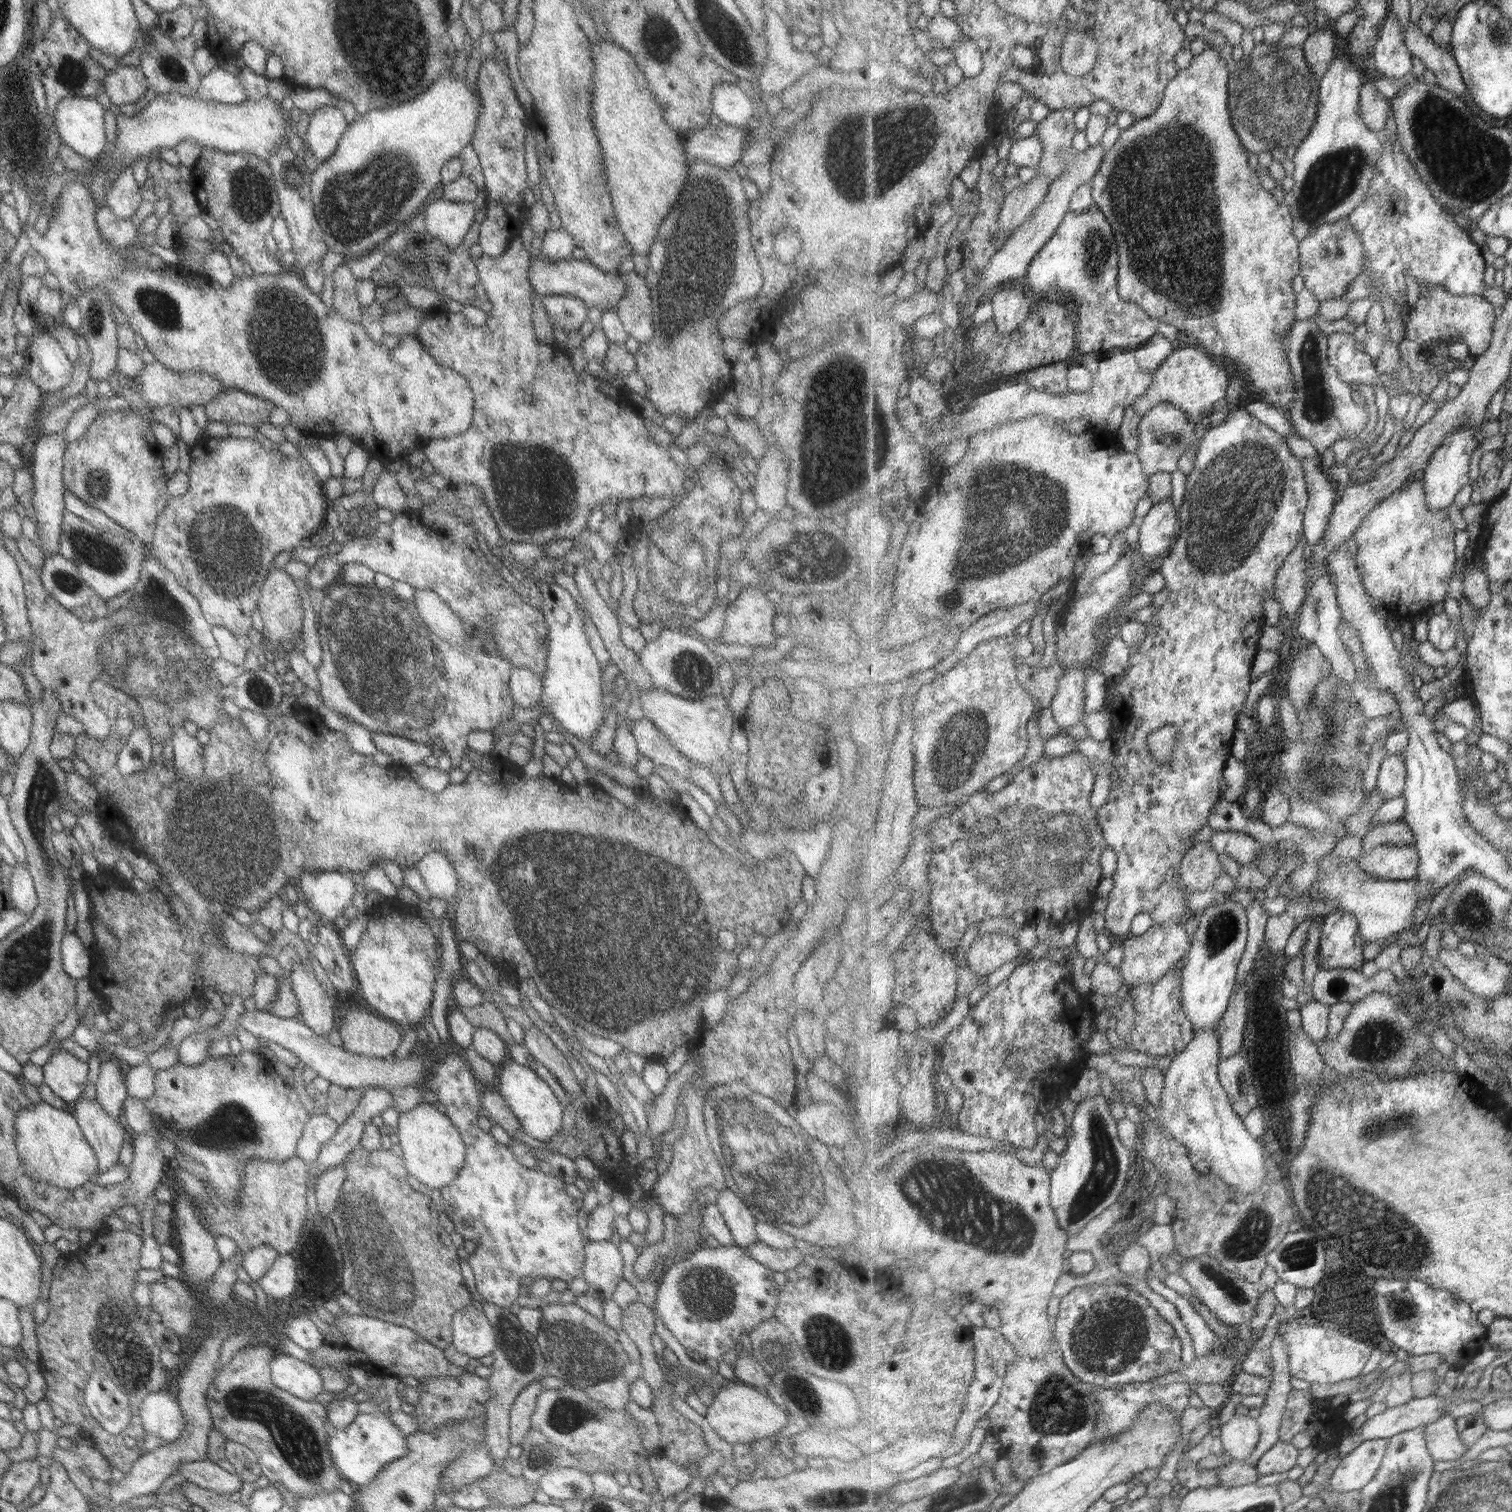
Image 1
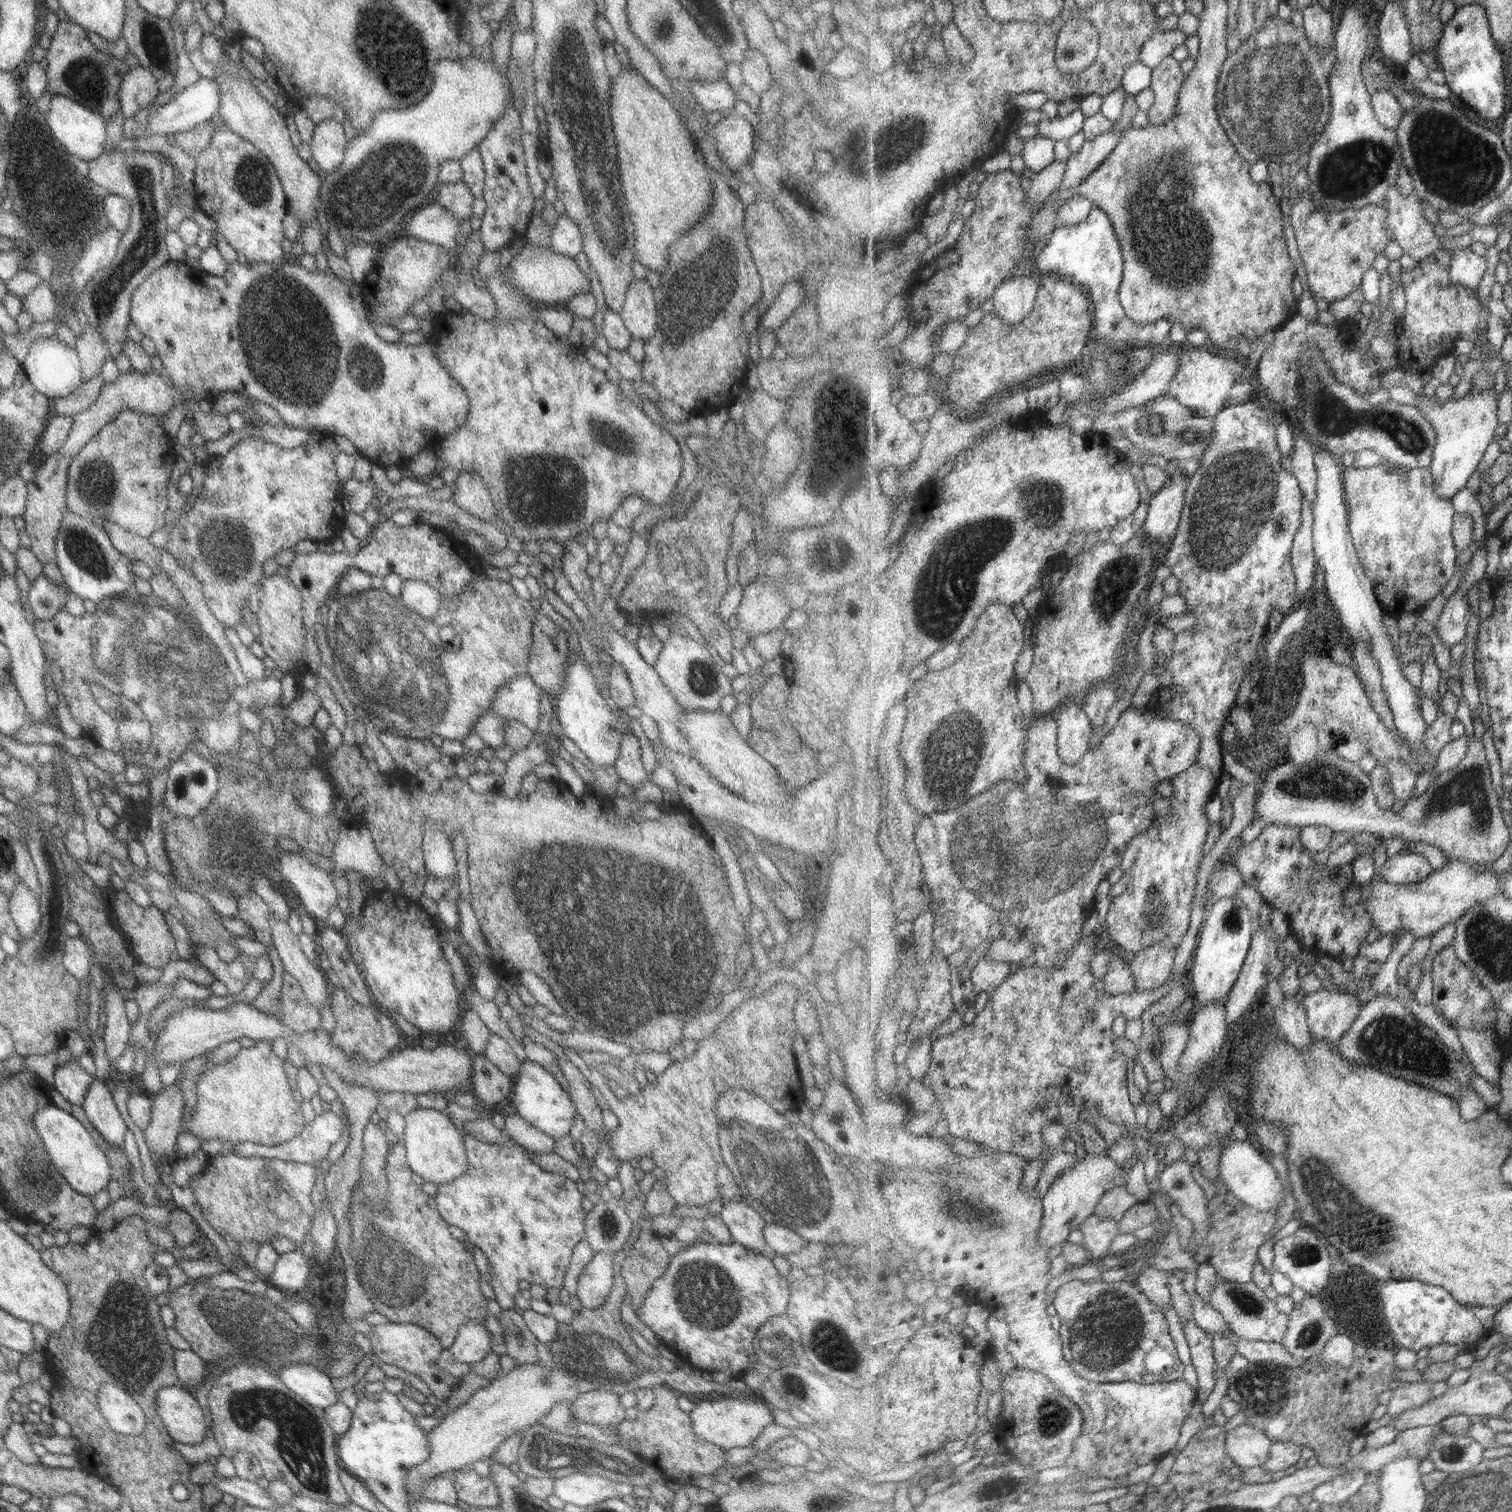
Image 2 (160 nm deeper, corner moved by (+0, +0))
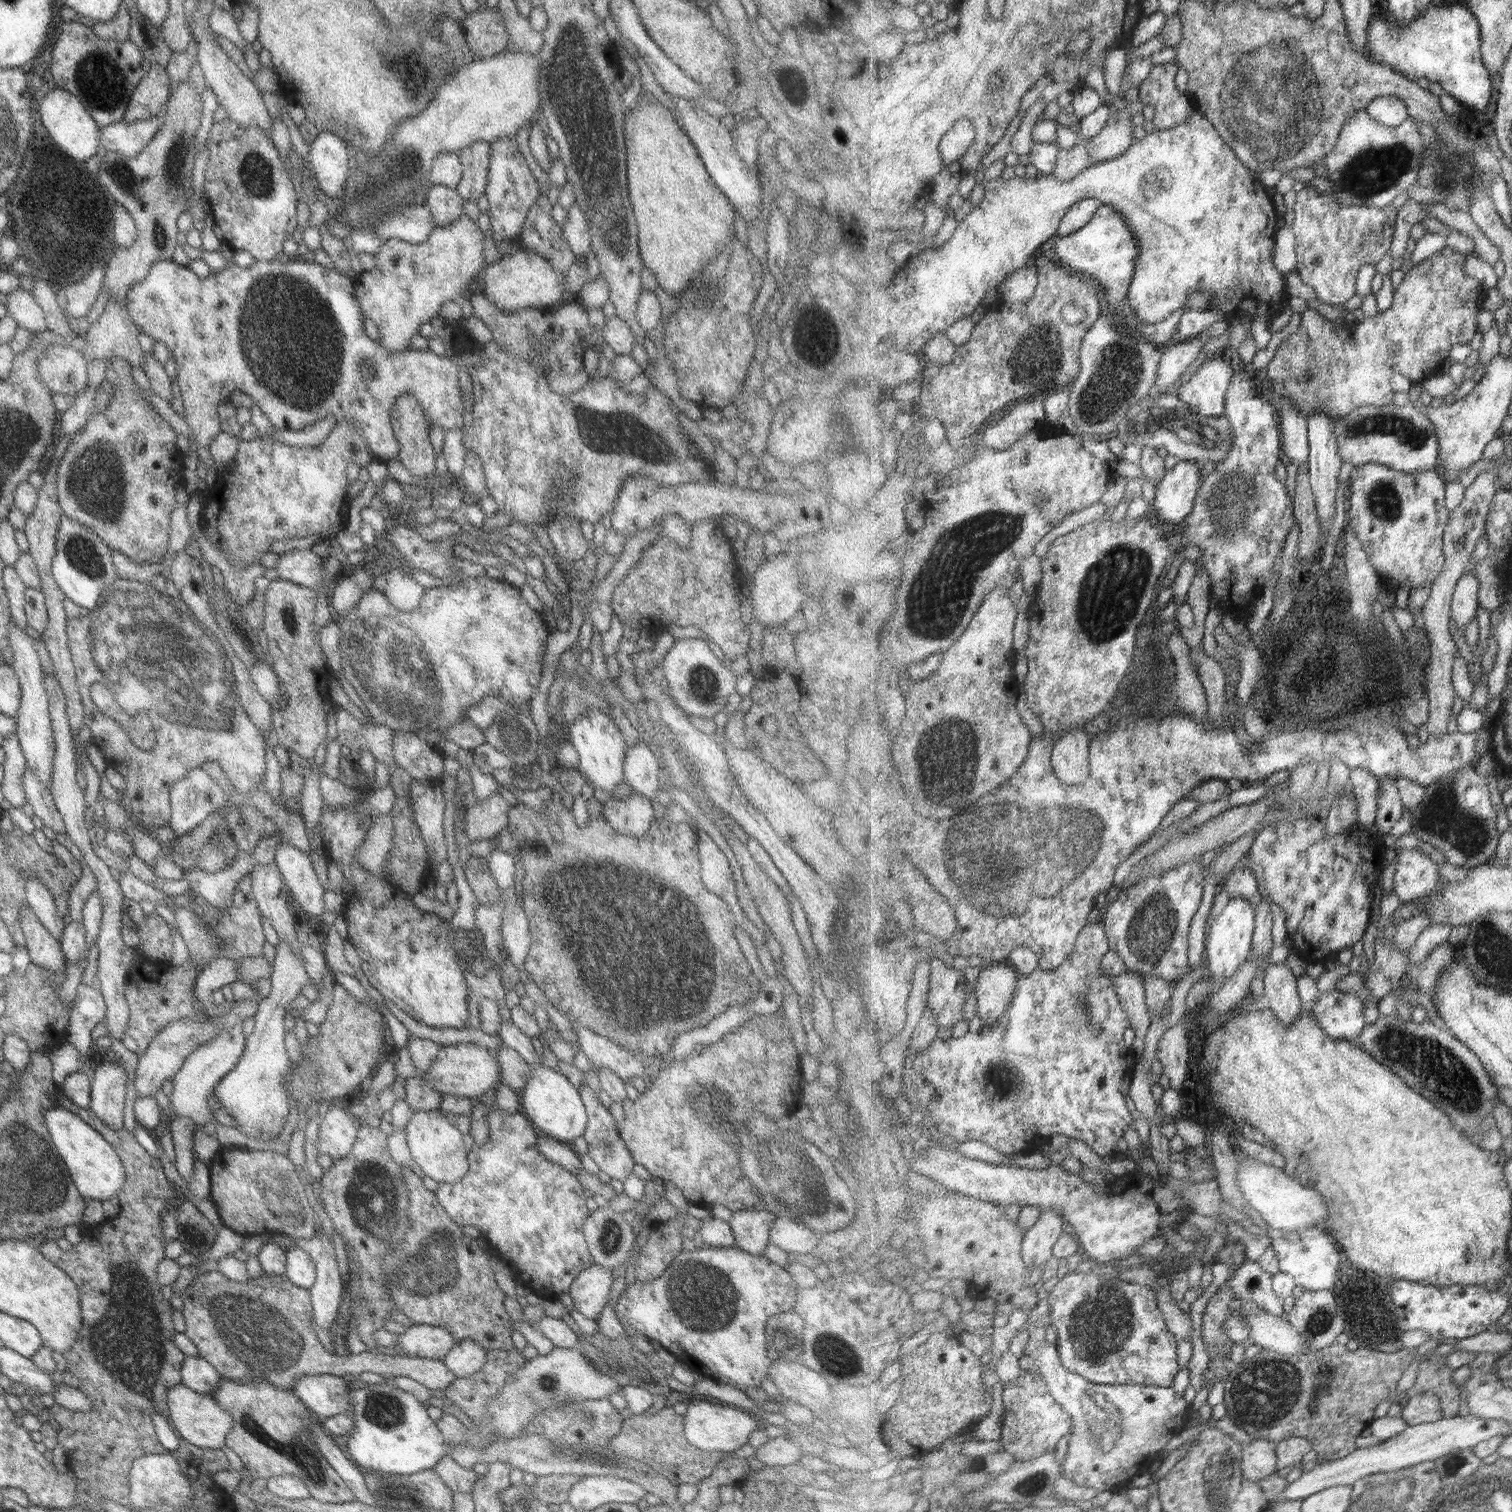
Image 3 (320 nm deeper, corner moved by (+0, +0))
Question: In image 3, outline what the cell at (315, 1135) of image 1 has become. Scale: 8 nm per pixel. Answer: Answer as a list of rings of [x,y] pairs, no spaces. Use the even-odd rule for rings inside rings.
[[[330,1104],[318,1124],[317,1154],[326,1154],[333,1160],[344,1157],[354,1143],[361,1124],[361,1120],[346,1108]]]

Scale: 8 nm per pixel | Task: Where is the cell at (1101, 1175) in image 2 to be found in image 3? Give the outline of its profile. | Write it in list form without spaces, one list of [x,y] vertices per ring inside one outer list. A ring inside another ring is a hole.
[[[1058,1208],[1041,1212],[1036,1223],[1027,1230],[1022,1244],[1022,1255],[1027,1268],[1043,1266],[1054,1256],[1054,1246],[1063,1232],[1064,1216]]]

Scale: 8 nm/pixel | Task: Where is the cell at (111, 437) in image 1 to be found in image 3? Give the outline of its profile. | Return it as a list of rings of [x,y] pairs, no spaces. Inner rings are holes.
[[[110,358],[108,361],[104,380],[112,388],[110,400],[103,412],[93,414],[75,434],[75,438],[71,438],[67,450],[59,458],[55,476],[56,503],[63,516],[94,531],[95,536],[111,552],[117,551],[137,565],[153,566],[155,559],[161,559],[169,553],[169,515],[176,505],[175,488],[181,483],[183,454],[175,446],[175,432],[140,395],[130,364],[118,358]]]

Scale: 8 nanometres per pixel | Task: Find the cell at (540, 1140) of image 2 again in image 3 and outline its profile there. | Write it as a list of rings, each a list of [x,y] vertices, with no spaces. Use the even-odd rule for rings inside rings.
[[[537,1132],[536,1145],[548,1161],[563,1167],[572,1175],[583,1169],[579,1162],[579,1155],[572,1150],[569,1144],[560,1143],[554,1138]]]

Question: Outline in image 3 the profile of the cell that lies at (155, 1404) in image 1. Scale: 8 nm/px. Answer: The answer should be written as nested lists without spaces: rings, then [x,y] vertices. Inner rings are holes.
[[[181,1384],[173,1386],[166,1393],[166,1410],[168,1421],[181,1440],[201,1449],[213,1449],[219,1453],[223,1448],[223,1440],[231,1431],[231,1416],[217,1408],[217,1404],[207,1395],[193,1392]]]

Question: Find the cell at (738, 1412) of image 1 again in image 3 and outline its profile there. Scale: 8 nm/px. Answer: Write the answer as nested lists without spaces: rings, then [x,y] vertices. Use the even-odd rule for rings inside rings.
[[[697,1402],[697,1404],[689,1404],[682,1416],[683,1435],[685,1441],[691,1447],[706,1452],[726,1452],[738,1450],[745,1444],[749,1438],[749,1434],[753,1430],[762,1427],[755,1417],[749,1413],[743,1413],[743,1410],[722,1404],[710,1404],[709,1402]]]

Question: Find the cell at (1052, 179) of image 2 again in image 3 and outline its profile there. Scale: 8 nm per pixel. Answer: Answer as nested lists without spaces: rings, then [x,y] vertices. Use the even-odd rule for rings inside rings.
[[[1087,139],[1081,140],[1072,149],[1060,149],[1057,168],[1053,175],[1062,181],[1075,178],[1079,173],[1087,170],[1094,164],[1094,158],[1090,155]]]

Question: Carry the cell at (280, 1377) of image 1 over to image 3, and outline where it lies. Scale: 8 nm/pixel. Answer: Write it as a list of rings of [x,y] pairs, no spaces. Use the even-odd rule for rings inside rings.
[[[335,1375],[303,1376],[291,1390],[309,1414],[321,1422],[350,1411],[346,1378]]]

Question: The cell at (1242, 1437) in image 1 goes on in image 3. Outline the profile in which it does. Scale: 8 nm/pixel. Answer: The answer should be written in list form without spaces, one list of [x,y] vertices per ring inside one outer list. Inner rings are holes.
[[[1255,1439],[1247,1446],[1243,1445],[1243,1472],[1253,1482],[1271,1476],[1277,1472],[1279,1458],[1276,1454],[1277,1444],[1265,1439]]]

